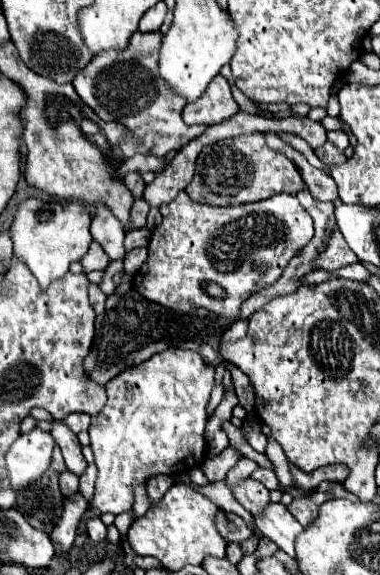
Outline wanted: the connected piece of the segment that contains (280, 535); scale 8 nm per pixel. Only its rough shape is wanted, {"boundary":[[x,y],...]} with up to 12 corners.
{"boundary":[[269,504],[253,526],[295,558],[293,542],[305,528],[287,506]]}

